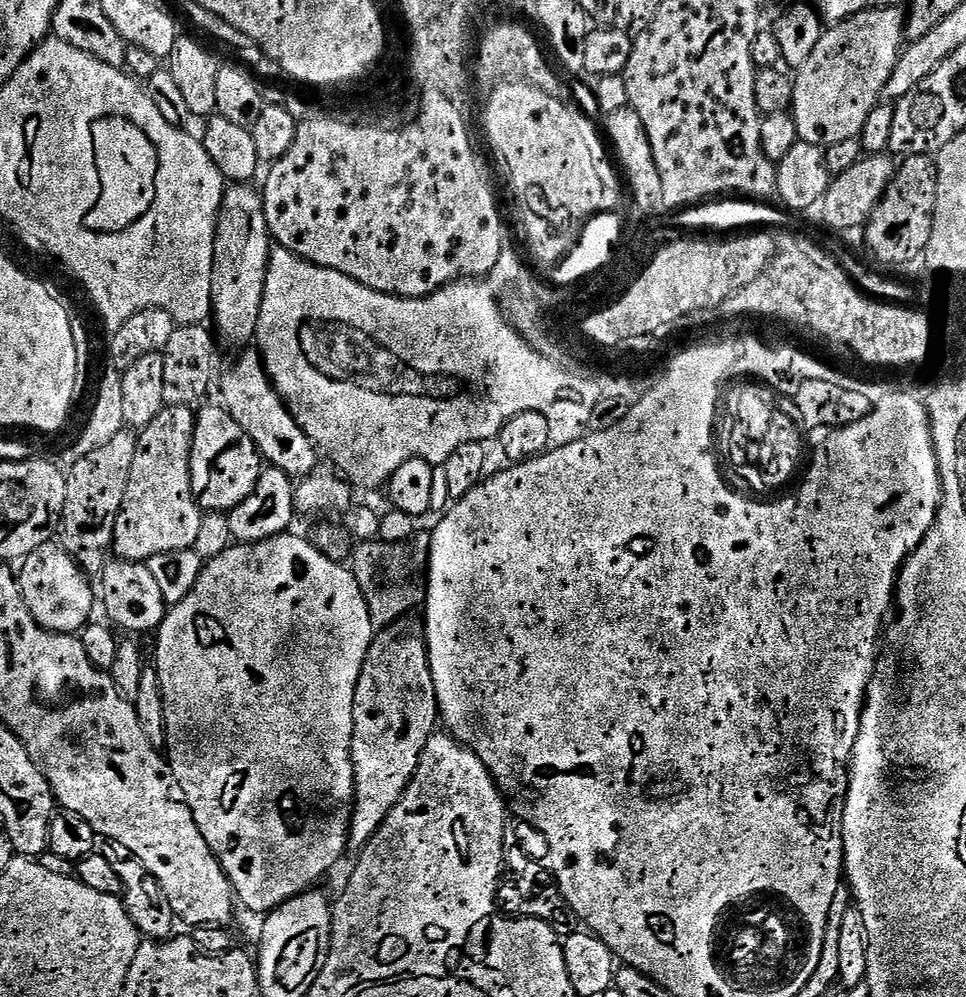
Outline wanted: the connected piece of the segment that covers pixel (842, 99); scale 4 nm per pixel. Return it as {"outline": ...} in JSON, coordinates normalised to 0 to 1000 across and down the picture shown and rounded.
{"outline":[[[909,8],[889,22],[882,22],[869,30],[852,33],[837,61],[832,68],[827,69],[822,80],[818,117],[824,124],[824,134],[829,141],[855,146],[874,144],[877,140],[886,140],[891,135],[894,124],[902,118],[902,112],[916,95],[915,87],[933,57],[934,45],[937,43],[937,19],[937,13],[932,8]]]}

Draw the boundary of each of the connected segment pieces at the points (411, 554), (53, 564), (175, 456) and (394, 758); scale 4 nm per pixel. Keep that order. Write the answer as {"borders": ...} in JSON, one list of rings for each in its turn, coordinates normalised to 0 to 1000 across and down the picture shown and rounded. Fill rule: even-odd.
{"borders":[[[[396,541],[370,545],[362,559],[362,569],[375,592],[375,600],[379,600],[383,624],[389,632],[412,625],[421,614],[430,610],[432,613],[441,598],[444,543],[431,542],[428,546],[398,545]]],[[[61,545],[46,546],[25,559],[19,577],[23,600],[27,600],[31,616],[35,616],[46,633],[79,636],[91,629],[96,621],[95,609],[101,606],[100,595],[99,598],[95,595],[95,586],[91,583],[94,581],[87,571]]],[[[171,408],[166,417],[144,434],[130,499],[118,528],[115,553],[121,561],[152,565],[166,555],[202,549],[209,521],[207,507],[195,499],[199,497],[195,464],[202,430],[199,409]],[[186,497],[195,502],[186,502]]],[[[434,637],[402,638],[399,642],[386,641],[385,651],[379,656],[375,676],[366,696],[366,736],[364,737],[364,767],[369,797],[364,799],[360,846],[369,853],[376,852],[383,841],[400,824],[404,812],[416,800],[422,785],[429,780],[439,758],[441,744],[452,733],[453,711],[446,664],[442,645]]]]}

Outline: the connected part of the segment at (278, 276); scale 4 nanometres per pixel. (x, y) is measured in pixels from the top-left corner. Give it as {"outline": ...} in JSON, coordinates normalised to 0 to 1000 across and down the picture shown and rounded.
{"outline":[[[289,247],[282,250],[282,258],[277,260],[277,278],[273,288],[271,312],[277,325],[290,325],[290,337],[273,337],[271,349],[277,349],[277,357],[272,360],[273,369],[283,388],[293,398],[303,419],[307,421],[308,427],[335,457],[340,456],[349,465],[347,468],[351,470],[356,480],[370,490],[396,490],[412,471],[412,467],[416,467],[416,463],[421,461],[440,461],[448,467],[459,466],[460,462],[466,459],[466,455],[470,455],[470,451],[474,451],[479,445],[512,442],[521,429],[541,413],[560,413],[564,417],[571,428],[570,444],[577,449],[590,447],[590,443],[598,443],[610,432],[613,422],[609,419],[609,413],[600,413],[600,409],[613,409],[613,389],[605,393],[605,385],[600,385],[600,375],[596,378],[584,377],[584,373],[571,368],[571,362],[566,356],[558,357],[551,345],[538,344],[531,333],[519,324],[513,304],[502,304],[499,299],[489,296],[476,299],[480,301],[467,301],[464,295],[463,292],[457,291],[451,294],[452,298],[449,301],[444,297],[437,301],[401,297],[400,294],[388,293],[375,287],[350,271],[322,265],[320,261],[305,257],[300,251]]]}

